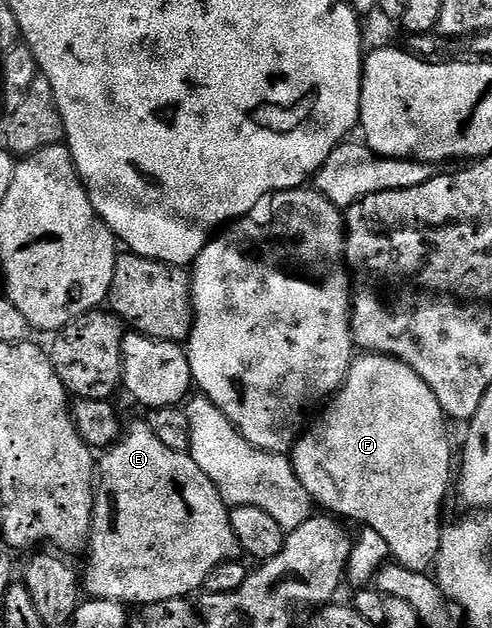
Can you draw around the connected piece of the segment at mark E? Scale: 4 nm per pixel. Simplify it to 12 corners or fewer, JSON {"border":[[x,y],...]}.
{"border":[[146,420],[98,458],[88,598],[198,594],[231,509]]}

